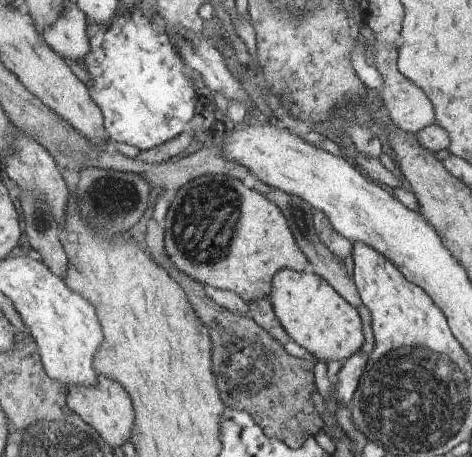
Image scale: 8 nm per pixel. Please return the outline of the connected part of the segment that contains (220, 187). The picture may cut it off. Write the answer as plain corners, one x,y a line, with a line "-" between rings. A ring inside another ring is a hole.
227,174
203,175
181,187
171,199
165,227
167,253
177,269
202,284
233,291
248,305
272,297
273,281
282,270
304,272
310,263
281,209

